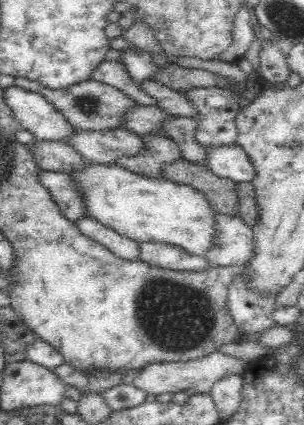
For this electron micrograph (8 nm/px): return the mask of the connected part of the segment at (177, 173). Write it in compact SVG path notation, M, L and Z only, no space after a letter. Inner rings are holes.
M179 159L161 167L161 176L177 183L191 185L205 196L205 202L214 212L224 215L237 216L239 200L235 194L235 182L219 177L203 164L195 164Z

